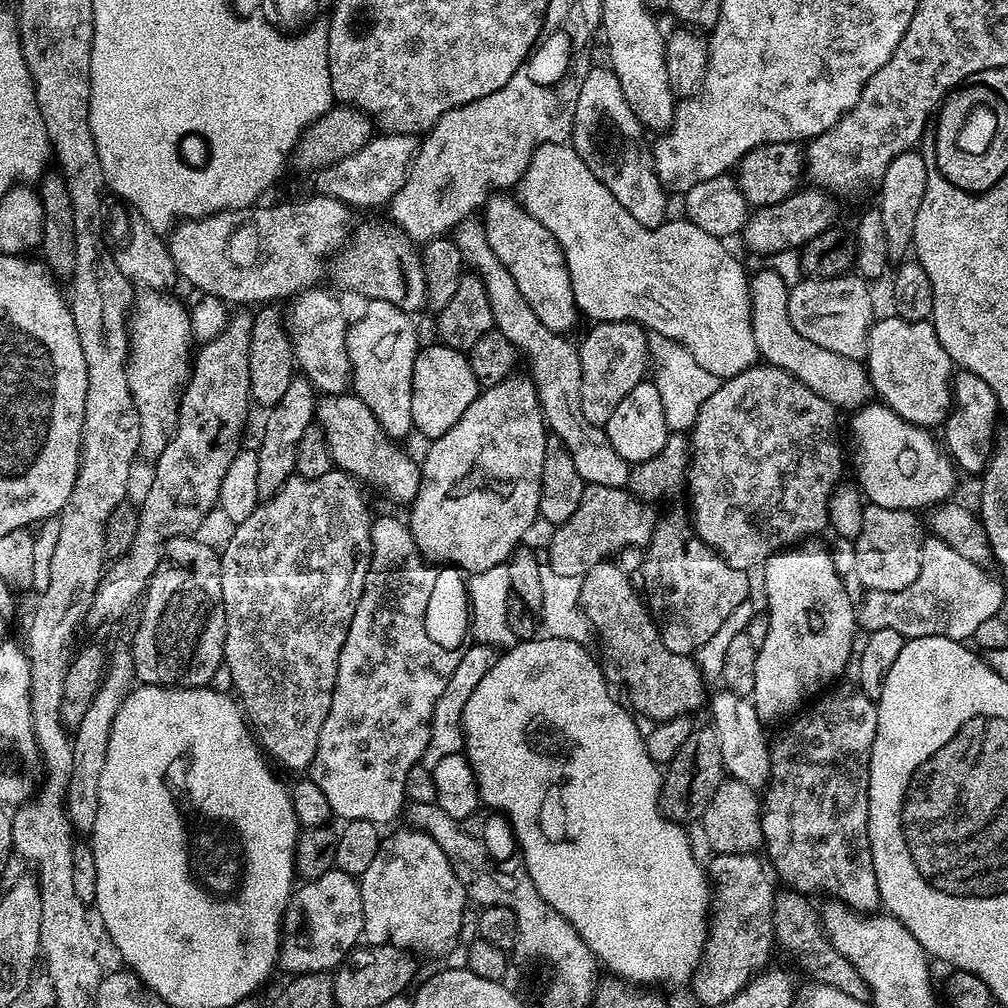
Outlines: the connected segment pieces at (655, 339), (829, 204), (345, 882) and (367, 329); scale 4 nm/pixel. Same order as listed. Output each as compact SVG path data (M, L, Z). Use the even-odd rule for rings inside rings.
M657 332L651 333L650 336L650 358L654 363L654 372L656 368L654 383L658 390L658 398L662 398L662 414L666 414L669 433L687 433L696 425L698 412L706 398L710 398L714 390L718 390L722 382L721 377L710 374L710 370L698 366L690 350Z
M809 189L806 192L795 191L780 204L757 207L749 215L748 223L744 226L742 239L745 246L760 256L776 256L779 252L790 251L791 248L800 250L811 239L831 229L837 223L835 222L837 197L823 189Z
M335 867L322 874L322 878L301 883L284 913L282 932L278 964L288 974L328 972L339 968L352 949L361 943L364 934L359 879Z
M381 300L367 301L364 313L351 321L346 350L350 358L350 388L355 396L370 406L374 418L393 438L413 435L412 375L416 354L422 341L416 337L416 324L411 315L396 304Z

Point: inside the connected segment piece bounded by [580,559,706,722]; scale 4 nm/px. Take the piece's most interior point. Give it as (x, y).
(630, 642)

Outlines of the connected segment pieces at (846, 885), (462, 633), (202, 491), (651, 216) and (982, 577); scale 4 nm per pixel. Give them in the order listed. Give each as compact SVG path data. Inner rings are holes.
M845 687L825 691L800 714L805 716L797 715L791 721L793 724L777 740L771 741L772 772L762 796L760 821L768 848L766 856L781 885L805 894L825 892L828 898L848 905L853 912L872 914L881 907L868 837L868 783L872 747L878 730L877 701L870 699L859 687Z
M377 515L372 521L370 530L372 539L372 557L366 570L364 593L358 602L358 610L350 622L350 630L346 634L346 642L342 642L342 654L338 654L338 678L334 686L334 694L330 702L330 714L326 714L326 722L322 722L322 734L318 734L318 750L312 759L310 778L326 794L326 802L330 802L333 817L341 821L365 820L377 826L385 826L391 820L401 819L406 808L406 774L415 764L424 759L424 751L430 742L432 715L436 700L442 698L442 690L450 682L454 670L458 670L458 662L464 653L464 647L470 640L470 609L466 576L459 568L451 566L433 566L420 555L418 546L412 537L407 523L403 519L395 520L392 516Z
M240 310L228 319L228 325L210 341L205 341L195 353L190 375L178 398L176 427L169 437L167 446L154 462L154 474L139 503L138 522L135 536L128 551L117 557L105 569L104 576L96 588L95 598L88 610L87 623L96 626L114 622L124 617L128 610L143 597L148 581L163 563L167 543L174 537L195 535L208 512L217 505L220 497L222 480L226 469L238 450L237 442L248 418L250 405L249 390L249 346L252 333L253 313Z
M596 68L593 72L585 71L584 81L578 90L578 98L574 107L576 113L570 137L571 147L576 149L576 153L590 166L590 170L594 170L594 174L604 183L606 190L610 190L610 194L614 194L614 198L618 198L618 202L626 206L626 210L634 217L634 222L642 222L642 226L647 228L662 226L670 216L668 212L669 193L660 183L649 145L647 148L640 141L646 132L639 118L634 114L634 110L630 110L630 102L626 102L626 94L622 94L622 82L618 82L618 78L610 70L604 69L603 72L602 69ZM600 128L612 128L617 140L599 140Z
M929 535L924 542L922 550L922 570L906 590L897 592L883 592L874 590L873 592L865 591L864 601L858 604L858 624L865 633L874 630L898 630L909 640L922 638L923 636L941 636L961 642L971 641L974 630L978 630L981 622L986 622L986 618L994 618L1001 615L1003 600L1006 597L1006 591L1000 580L996 576L988 573L989 569L983 564L975 564L958 551L954 550L946 541L941 540L935 535Z

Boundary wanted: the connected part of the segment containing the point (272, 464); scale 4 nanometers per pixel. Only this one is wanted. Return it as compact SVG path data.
M303 374L293 375L282 402L267 409L264 420L264 433L260 436L260 445L255 449L258 454L258 494L261 501L271 500L279 488L286 483L296 470L298 442L314 424L318 393L311 381Z

